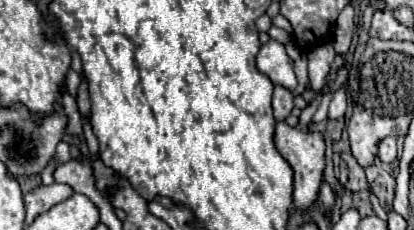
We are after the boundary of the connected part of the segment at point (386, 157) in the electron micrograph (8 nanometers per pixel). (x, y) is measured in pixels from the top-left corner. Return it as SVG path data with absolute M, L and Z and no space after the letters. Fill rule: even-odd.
M388 136L378 146L378 158L382 162L394 162L396 160L396 138Z

